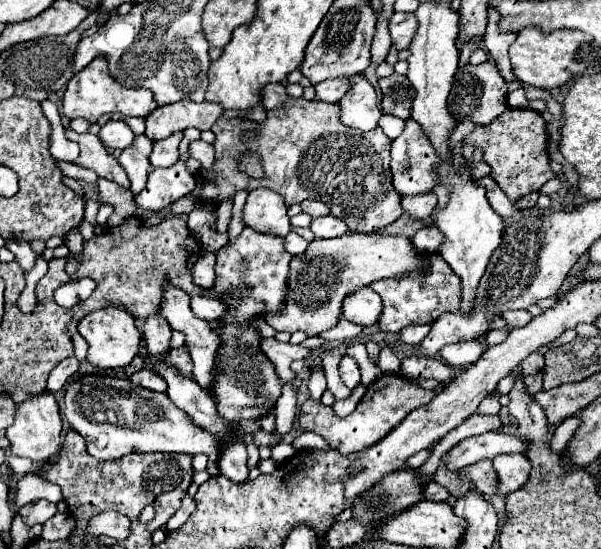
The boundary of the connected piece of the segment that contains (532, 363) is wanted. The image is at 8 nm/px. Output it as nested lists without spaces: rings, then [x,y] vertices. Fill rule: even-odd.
[[[538,351],[531,353],[527,358],[525,358],[520,366],[522,368],[522,373],[537,373],[544,367],[544,356]]]

